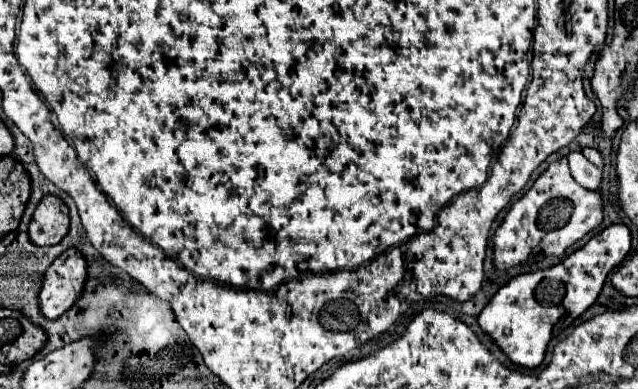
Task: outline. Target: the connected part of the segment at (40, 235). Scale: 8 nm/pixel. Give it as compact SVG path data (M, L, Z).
M46 195L34 211L28 233L36 245L56 245L68 233L70 213L66 203L56 195Z

